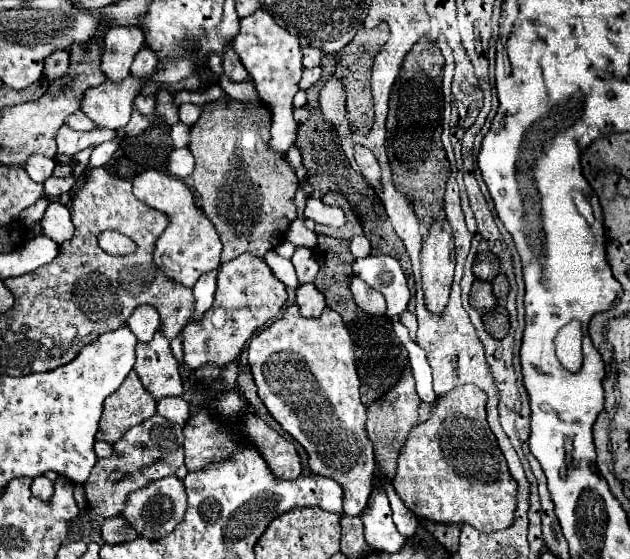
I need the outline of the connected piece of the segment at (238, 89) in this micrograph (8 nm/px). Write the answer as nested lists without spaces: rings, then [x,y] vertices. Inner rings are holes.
[[[225,74],[219,76],[219,86],[223,88],[225,94],[229,94],[235,100],[253,100],[257,96],[253,82],[233,82]]]

